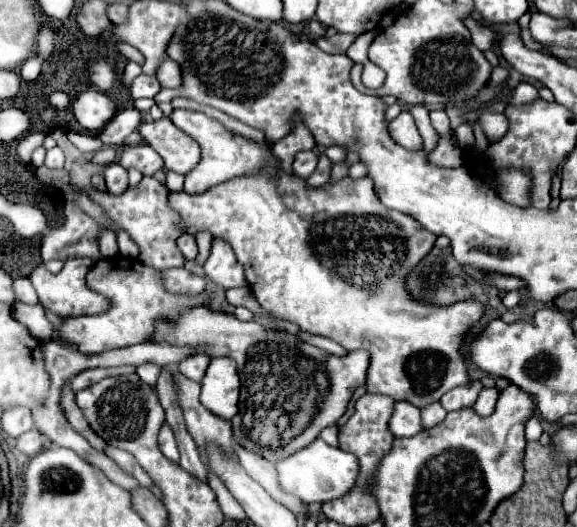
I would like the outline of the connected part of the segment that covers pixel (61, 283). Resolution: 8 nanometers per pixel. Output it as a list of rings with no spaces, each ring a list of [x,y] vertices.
[[[73,258],[73,260],[65,262],[65,266],[63,266],[63,270],[59,274],[51,274],[43,266],[39,266],[39,268],[33,270],[33,274],[29,278],[31,278],[31,282],[33,282],[35,290],[37,290],[39,302],[47,310],[59,314],[61,318],[94,315],[105,312],[110,303],[102,295],[90,290],[86,285],[86,275],[93,266],[94,262],[90,258]]]

